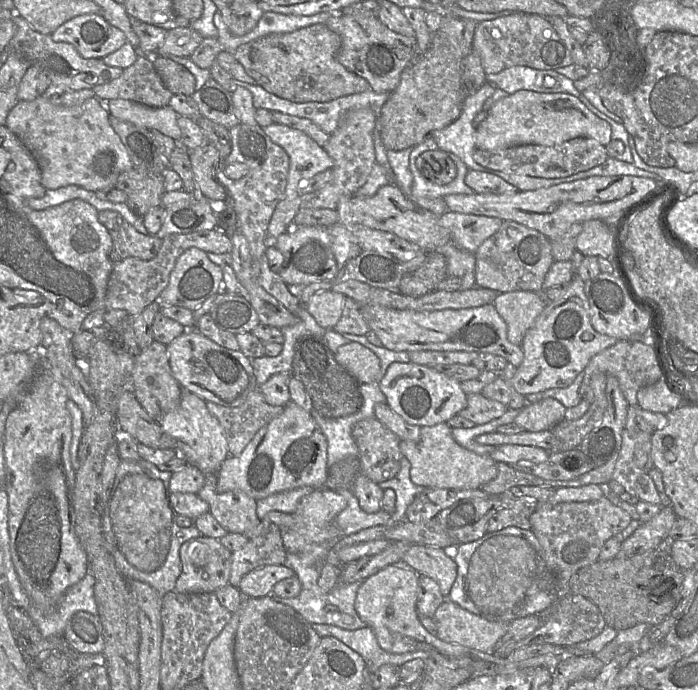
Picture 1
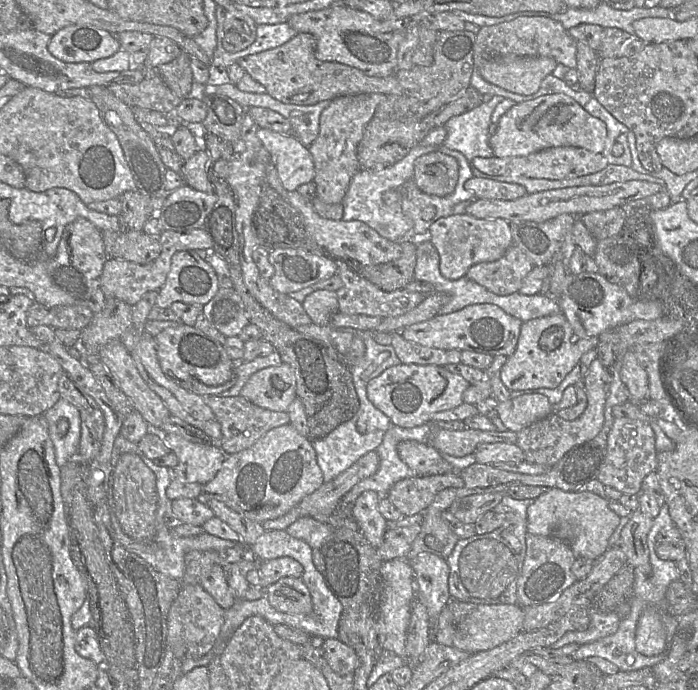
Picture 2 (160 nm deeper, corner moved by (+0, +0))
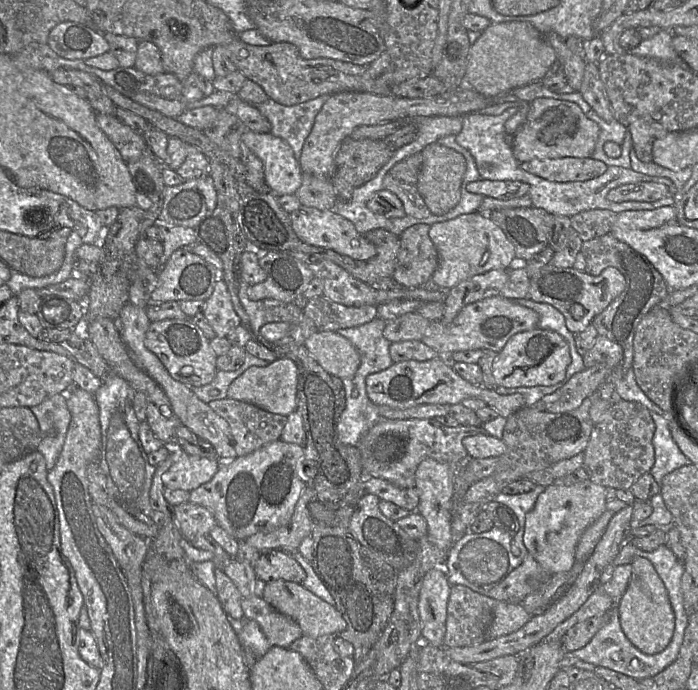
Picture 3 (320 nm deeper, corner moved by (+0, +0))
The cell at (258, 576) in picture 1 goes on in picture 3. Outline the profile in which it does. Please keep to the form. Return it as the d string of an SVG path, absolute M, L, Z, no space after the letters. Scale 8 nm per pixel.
M271 550L261 552L261 557L254 566L257 579L266 583L274 580L286 580L302 584L306 572L287 552Z

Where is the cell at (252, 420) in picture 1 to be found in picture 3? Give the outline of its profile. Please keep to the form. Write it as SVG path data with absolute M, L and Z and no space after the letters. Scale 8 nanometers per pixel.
M224 398L213 400L208 405L228 423L238 457L280 439L287 423L287 416L240 400Z

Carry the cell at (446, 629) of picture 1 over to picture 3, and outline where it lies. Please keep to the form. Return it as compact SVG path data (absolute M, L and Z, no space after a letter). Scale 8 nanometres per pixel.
M498 601L493 621L486 632L486 640L511 634L521 629L531 618L521 603Z

